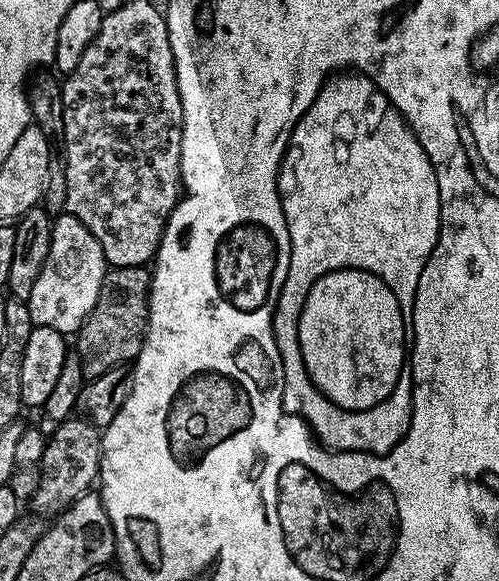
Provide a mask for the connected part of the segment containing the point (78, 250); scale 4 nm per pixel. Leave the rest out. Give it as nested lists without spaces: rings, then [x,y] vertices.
[[[67,212],[59,215],[52,223],[52,239],[42,272],[34,280],[34,289],[26,299],[30,308],[33,326],[54,328],[59,334],[71,336],[79,331],[90,316],[98,300],[98,292],[104,283],[106,263],[102,244],[74,217]]]

